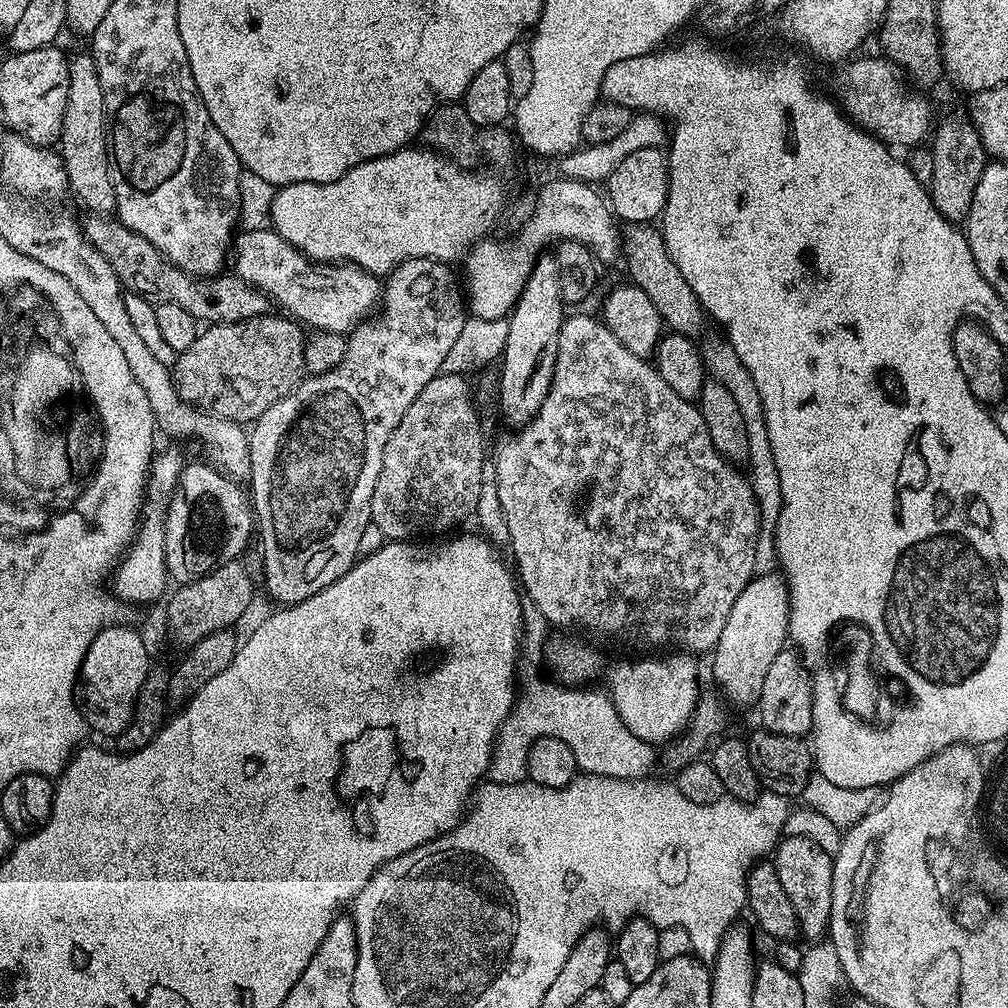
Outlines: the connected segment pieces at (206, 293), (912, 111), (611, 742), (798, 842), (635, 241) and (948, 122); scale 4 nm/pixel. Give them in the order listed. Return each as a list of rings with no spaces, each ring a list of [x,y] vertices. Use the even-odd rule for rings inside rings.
[[[92,214],[83,223],[84,234],[118,274],[127,290],[147,297],[154,304],[174,304],[190,312],[198,322],[229,324],[265,315],[270,301],[264,292],[235,274],[197,277],[170,263],[154,246],[136,231],[130,230],[115,217]]]
[[[882,56],[856,59],[851,59],[844,66],[846,68],[841,72],[838,84],[840,92],[838,100],[848,118],[859,124],[863,130],[871,132],[877,140],[896,148],[899,148],[898,146],[914,146],[924,138],[926,140],[934,124],[934,116],[932,120],[930,104],[925,97],[927,95],[917,89],[912,90],[906,84],[907,79],[903,69],[891,60]]]
[[[531,602],[524,604],[524,627],[522,629],[522,639],[520,642],[520,654],[516,658],[516,675],[519,683],[522,685],[522,691],[518,696],[518,703],[513,707],[512,713],[505,720],[504,725],[499,730],[496,737],[496,743],[492,749],[492,763],[488,766],[486,773],[487,779],[494,784],[523,784],[528,780],[528,747],[532,745],[538,738],[543,736],[553,736],[562,742],[566,742],[570,746],[570,750],[574,750],[574,758],[576,759],[577,769],[581,773],[589,776],[605,776],[606,778],[622,778],[623,780],[639,780],[647,777],[648,772],[652,768],[652,752],[654,752],[653,745],[647,744],[642,738],[638,738],[638,734],[634,734],[630,730],[630,726],[626,726],[626,722],[622,722],[622,718],[618,714],[618,710],[612,705],[612,699],[608,697],[607,691],[600,690],[600,692],[591,692],[591,687],[588,686],[561,686],[559,683],[553,682],[551,679],[543,680],[540,677],[540,664],[542,668],[542,644],[540,648],[540,639],[544,636],[544,628],[546,629],[546,621],[544,615],[534,607]]]
[[[785,835],[774,849],[778,883],[782,890],[786,890],[786,898],[790,898],[794,914],[798,914],[800,936],[808,939],[808,942],[819,941],[823,937],[820,935],[828,932],[832,905],[832,861],[833,857],[826,850],[822,850],[811,835]]]
[[[631,224],[624,232],[624,247],[626,246],[626,264],[630,274],[631,283],[645,290],[650,297],[650,302],[658,307],[659,316],[665,325],[674,332],[690,336],[699,337],[699,333],[704,328],[706,313],[700,305],[700,300],[690,284],[683,278],[677,263],[670,258],[669,251],[666,250],[663,233],[652,224]]]
[[[964,110],[948,112],[941,120],[939,117],[931,142],[932,184],[930,180],[930,191],[932,201],[935,208],[948,220],[963,221],[972,205],[978,178],[982,178],[982,170],[989,164],[990,157],[984,150],[984,143],[980,141],[978,130],[972,124],[972,117]]]

